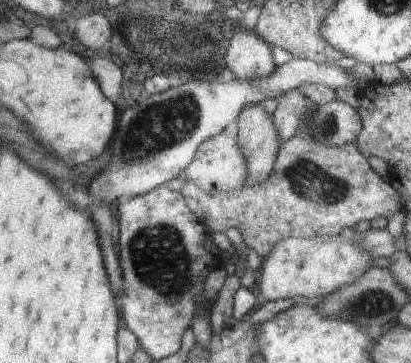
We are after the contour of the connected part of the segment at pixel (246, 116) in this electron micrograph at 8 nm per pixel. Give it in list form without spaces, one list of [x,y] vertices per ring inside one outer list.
[[[256,103],[255,105],[247,105],[239,112],[235,123],[235,133],[238,139],[238,146],[240,146],[240,152],[246,160],[246,188],[258,188],[262,186],[272,170],[274,170],[274,164],[276,164],[276,157],[279,151],[280,136],[278,132],[274,130],[274,122],[272,122],[273,116],[270,116],[266,110]]]

